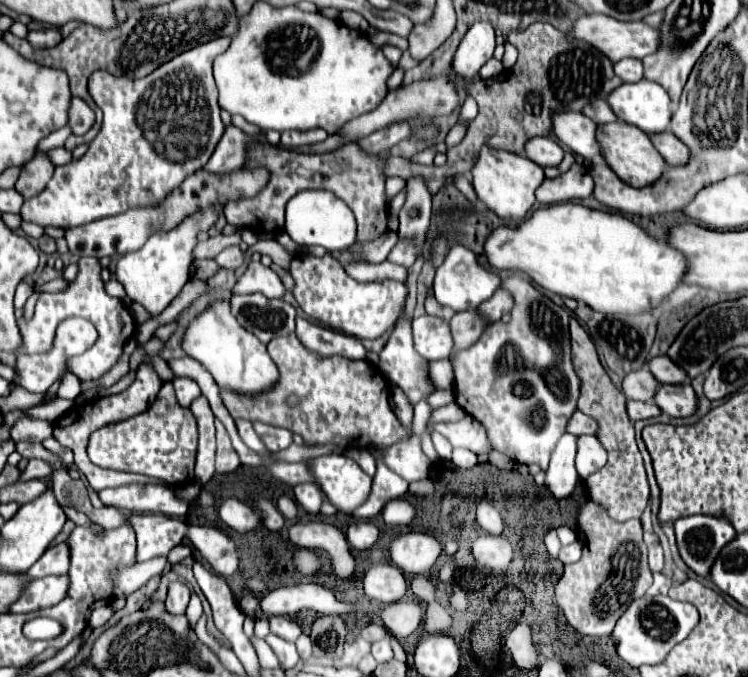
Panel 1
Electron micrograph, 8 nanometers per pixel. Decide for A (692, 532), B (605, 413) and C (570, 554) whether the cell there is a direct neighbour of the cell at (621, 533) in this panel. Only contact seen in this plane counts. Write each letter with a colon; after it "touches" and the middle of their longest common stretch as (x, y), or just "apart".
A: apart
B: touches (607, 513)
C: touches (581, 555)

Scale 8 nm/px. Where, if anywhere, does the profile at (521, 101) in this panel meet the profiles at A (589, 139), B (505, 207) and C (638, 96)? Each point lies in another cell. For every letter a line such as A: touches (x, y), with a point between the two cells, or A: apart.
A: touches (561, 113)
B: touches (493, 148)
C: touches (614, 90)

